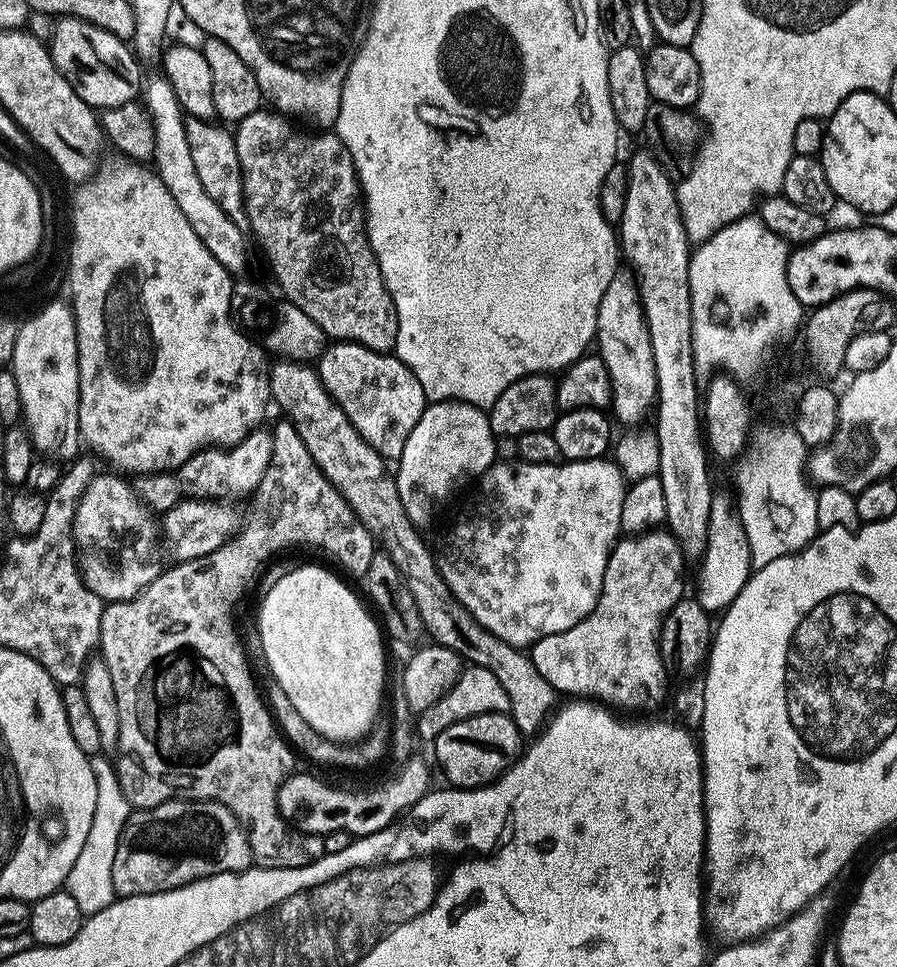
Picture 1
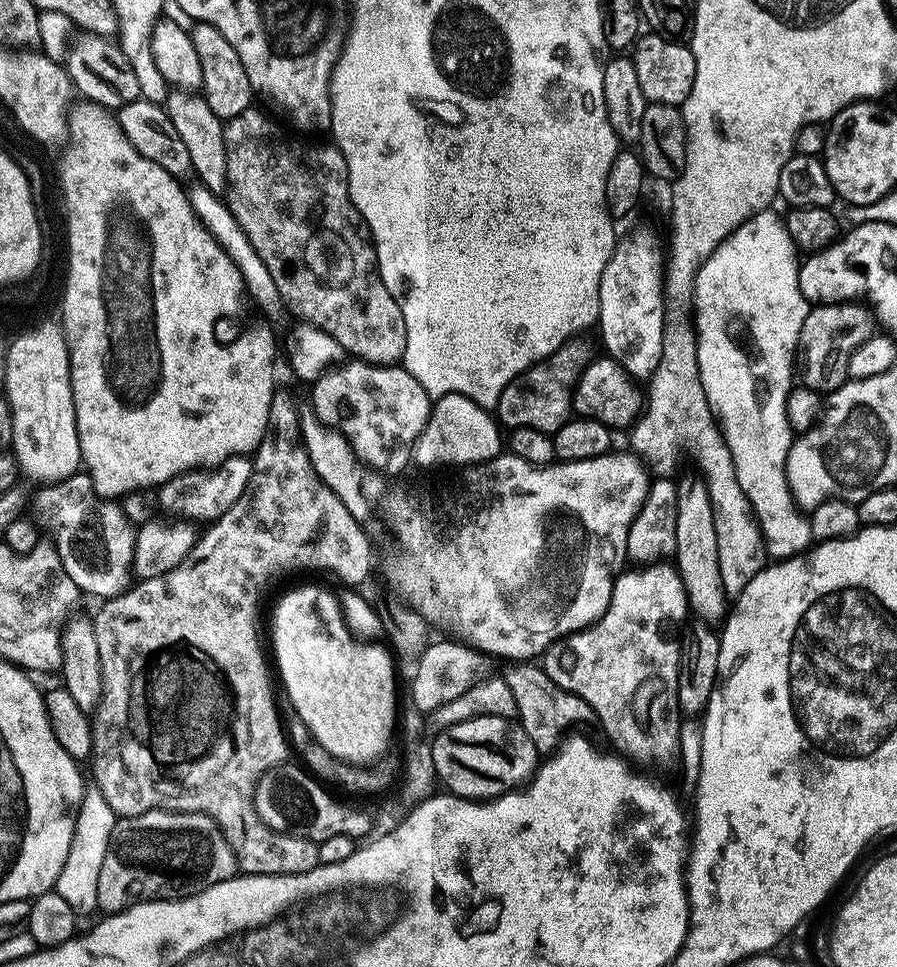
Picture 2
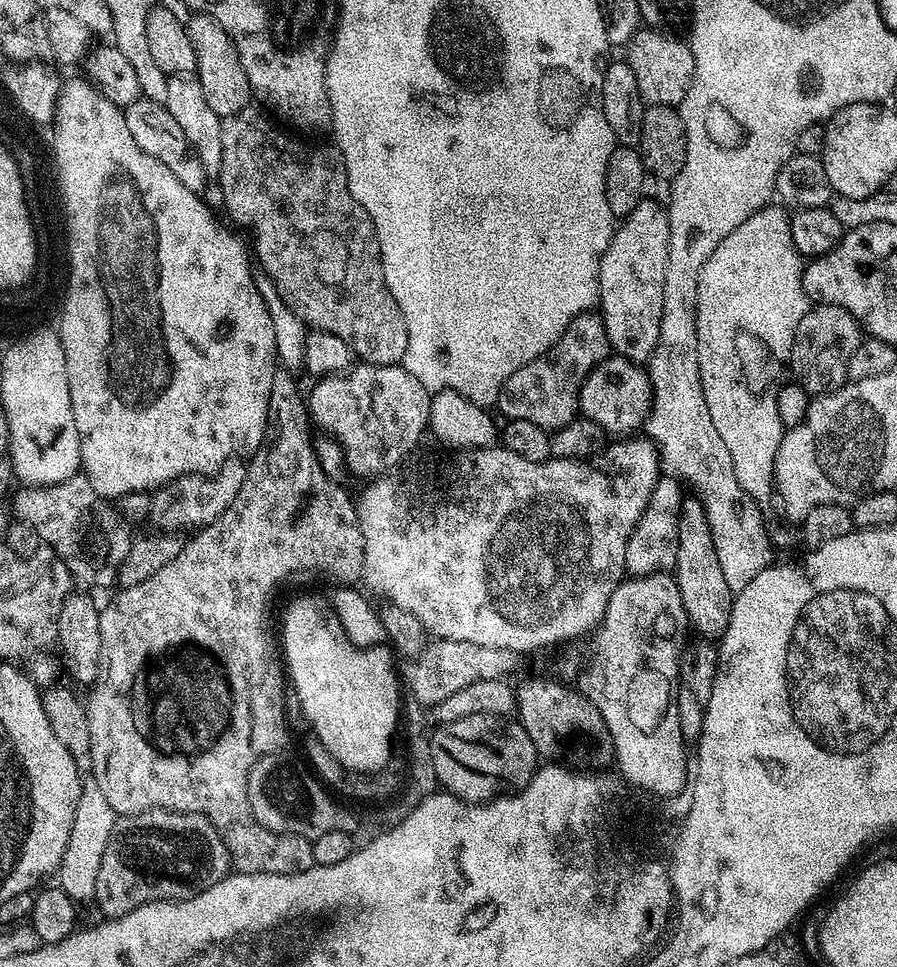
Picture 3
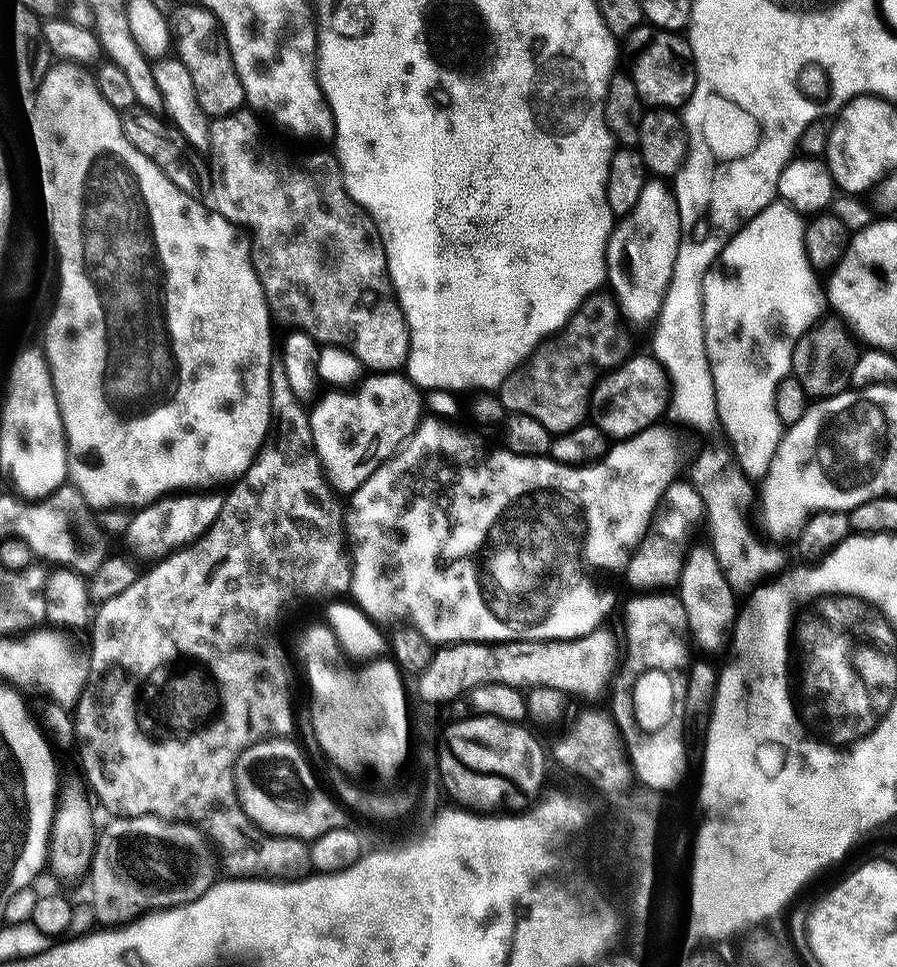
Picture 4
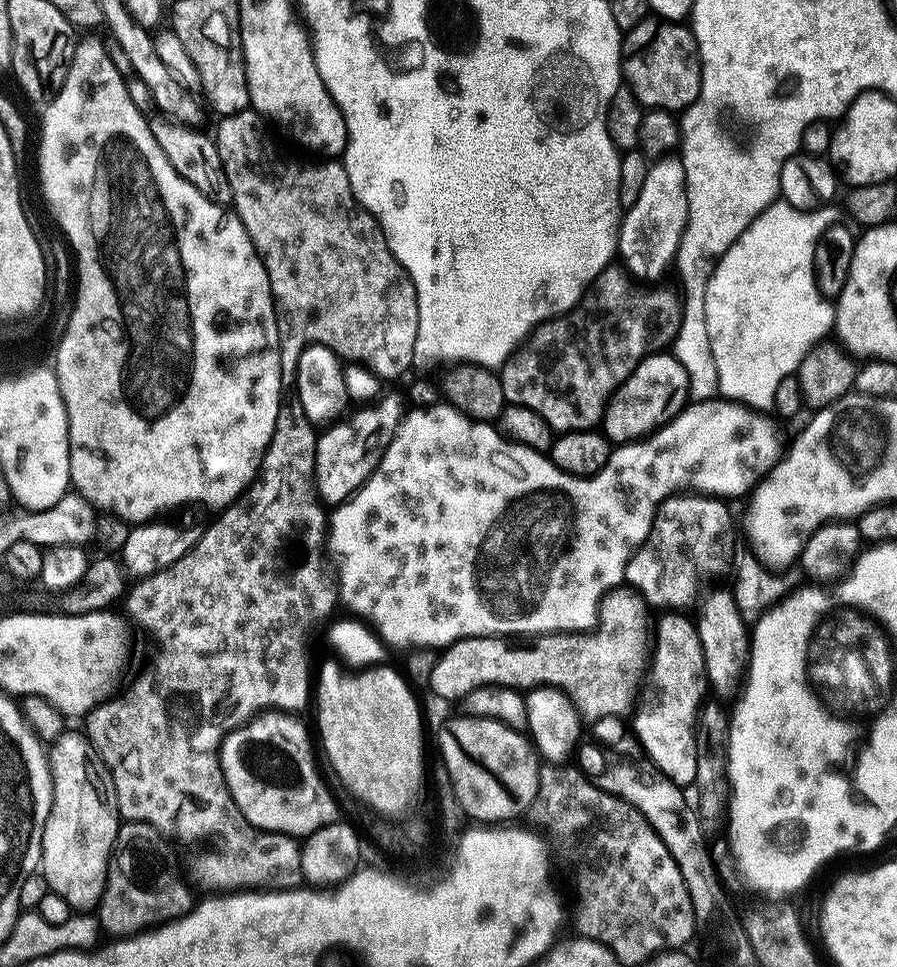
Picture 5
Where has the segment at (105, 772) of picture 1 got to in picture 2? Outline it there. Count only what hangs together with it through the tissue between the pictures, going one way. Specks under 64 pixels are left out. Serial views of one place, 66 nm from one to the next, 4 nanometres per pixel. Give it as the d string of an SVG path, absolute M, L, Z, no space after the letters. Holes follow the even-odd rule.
M96 784L85 787L83 802L74 818L72 839L69 841L66 863L57 873L55 891L72 906L75 915L90 914L99 909L98 879L102 863L109 848L111 832L116 828L117 817Z

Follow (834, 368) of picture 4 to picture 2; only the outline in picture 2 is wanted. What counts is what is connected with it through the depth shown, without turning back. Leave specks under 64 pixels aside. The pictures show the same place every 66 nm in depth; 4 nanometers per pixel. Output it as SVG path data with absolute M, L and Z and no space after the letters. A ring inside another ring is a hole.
M841 302L839 304L817 304L809 311L806 322L802 322L798 345L798 376L803 387L821 394L841 388L848 379L850 354L866 337L873 335L874 317L860 302Z

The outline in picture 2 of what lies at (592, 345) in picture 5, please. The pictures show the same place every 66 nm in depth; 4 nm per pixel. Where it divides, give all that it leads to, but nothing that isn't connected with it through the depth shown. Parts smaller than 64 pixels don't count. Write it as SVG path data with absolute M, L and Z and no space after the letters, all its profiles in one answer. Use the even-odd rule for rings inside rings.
M573 338L554 353L547 356L539 364L527 368L498 398L494 415L505 429L521 428L530 426L534 430L542 430L554 434L565 422L570 419L574 412L572 394L584 368L594 358L592 348L584 340Z

